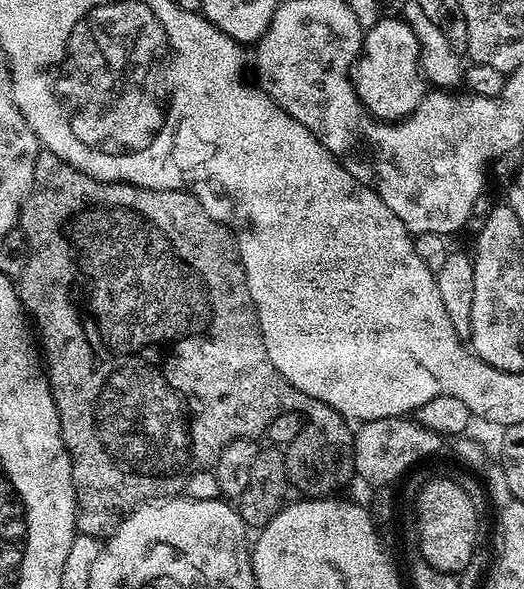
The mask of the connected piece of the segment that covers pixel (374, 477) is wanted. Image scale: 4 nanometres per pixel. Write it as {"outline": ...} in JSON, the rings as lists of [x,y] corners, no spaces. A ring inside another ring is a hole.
{"outline":[[[410,416],[386,417],[376,421],[364,421],[355,433],[355,473],[371,485],[387,487],[406,469],[418,463],[419,457],[431,457],[442,447],[444,438],[427,429]]]}

